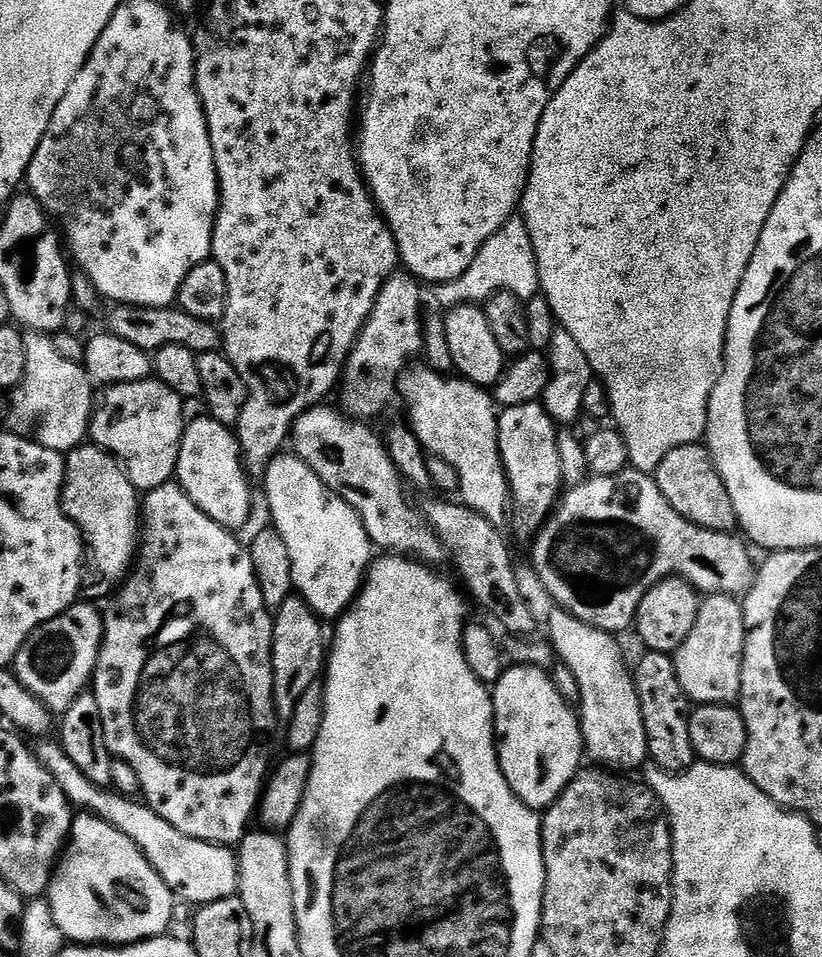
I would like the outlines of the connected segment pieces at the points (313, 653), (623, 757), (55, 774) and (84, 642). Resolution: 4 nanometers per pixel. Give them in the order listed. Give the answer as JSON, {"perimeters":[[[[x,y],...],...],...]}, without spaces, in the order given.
{"perimeters":[[[[288,596],[282,606],[275,609],[272,621],[272,673],[274,674],[274,702],[276,715],[287,722],[294,714],[298,698],[321,679],[326,668],[326,632],[320,629],[321,617],[310,610],[302,597]]],[[[552,610],[549,614],[546,636],[556,652],[557,661],[568,667],[570,674],[574,674],[574,682],[578,682],[578,715],[587,759],[617,774],[632,774],[635,768],[643,769],[648,760],[646,726],[642,722],[636,682],[616,641],[619,639],[563,610]]],[[[59,743],[40,744],[34,748],[34,753],[42,767],[51,774],[54,782],[66,794],[68,803],[80,810],[87,810],[91,815],[97,816],[102,822],[114,826],[154,866],[158,878],[166,882],[177,901],[185,900],[191,906],[203,906],[210,902],[218,902],[222,898],[237,895],[240,883],[238,882],[237,853],[231,847],[223,844],[202,842],[198,838],[190,838],[182,834],[182,830],[174,830],[166,818],[162,818],[149,808],[147,804],[131,796],[122,796],[111,787],[99,788],[66,758],[64,749]]],[[[92,602],[72,604],[62,614],[50,618],[50,622],[35,628],[26,638],[26,642],[22,642],[14,661],[16,681],[26,690],[30,690],[30,694],[38,697],[48,707],[49,712],[63,714],[91,685],[92,677],[96,675],[96,663],[100,657],[100,644],[103,640],[104,617],[101,609]]]]}

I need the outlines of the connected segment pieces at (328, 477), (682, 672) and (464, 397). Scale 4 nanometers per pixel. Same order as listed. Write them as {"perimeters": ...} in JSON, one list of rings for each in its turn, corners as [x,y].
{"perimeters":[[[[324,407],[308,408],[293,421],[291,451],[359,514],[362,526],[366,526],[368,537],[377,549],[384,548],[380,550],[388,554],[415,558],[429,566],[445,563],[442,542],[429,527],[427,519],[408,505],[405,481],[391,461],[381,437],[376,437],[367,423],[347,417],[335,407]]],[[[705,595],[700,602],[698,618],[694,622],[694,630],[690,630],[686,642],[682,642],[682,646],[676,649],[674,653],[678,682],[682,682],[682,690],[688,695],[688,699],[693,705],[735,705],[739,701],[745,642],[746,622],[744,621],[743,603],[734,596]]],[[[421,366],[412,380],[412,389],[408,392],[408,419],[413,434],[428,456],[442,458],[442,462],[450,462],[460,479],[459,499],[468,508],[482,514],[494,525],[503,525],[506,513],[510,508],[508,478],[504,474],[504,466],[500,462],[498,446],[498,405],[491,391],[469,380],[455,378],[435,372],[434,369]]]]}

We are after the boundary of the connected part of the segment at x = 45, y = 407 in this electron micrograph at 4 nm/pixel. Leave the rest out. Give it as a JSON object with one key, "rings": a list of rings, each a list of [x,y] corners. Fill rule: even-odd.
{"rings":[[[39,332],[24,336],[26,372],[18,387],[11,389],[12,416],[24,428],[36,428],[37,444],[61,454],[74,451],[89,439],[94,411],[94,385],[79,363],[57,355],[52,337]]]}

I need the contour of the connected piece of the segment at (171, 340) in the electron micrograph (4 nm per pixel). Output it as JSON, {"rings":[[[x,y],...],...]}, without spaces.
{"rings":[[[117,304],[109,309],[107,331],[149,354],[157,352],[162,346],[186,346],[186,350],[197,354],[215,352],[222,344],[222,332],[216,324],[207,324],[198,318],[190,318],[179,306],[143,308],[142,306]]]}

